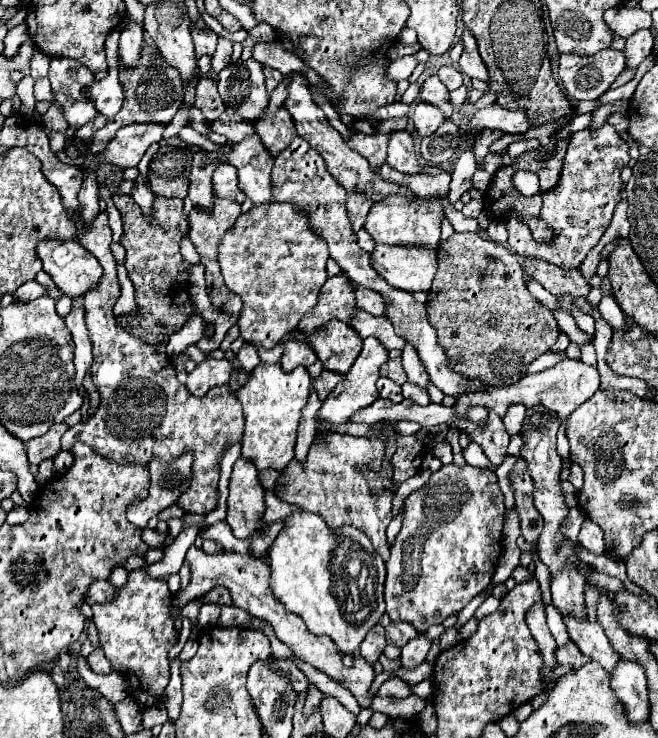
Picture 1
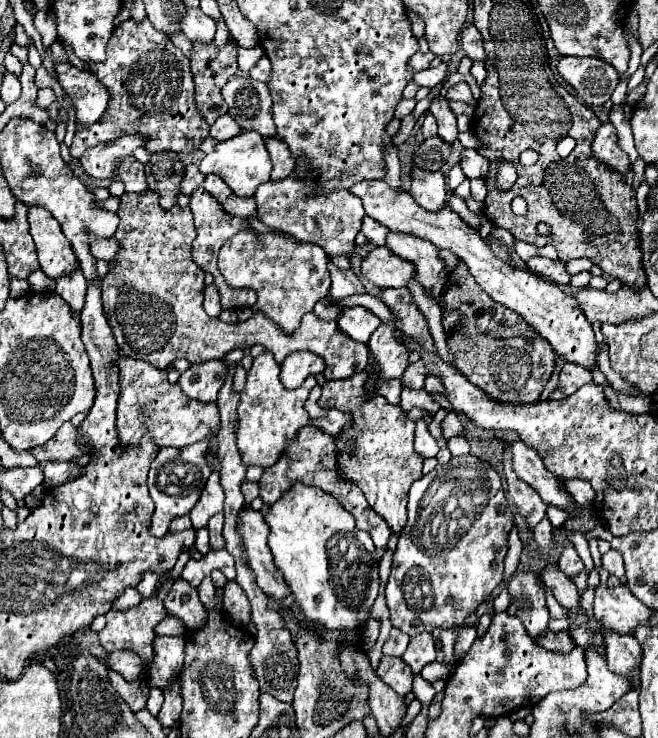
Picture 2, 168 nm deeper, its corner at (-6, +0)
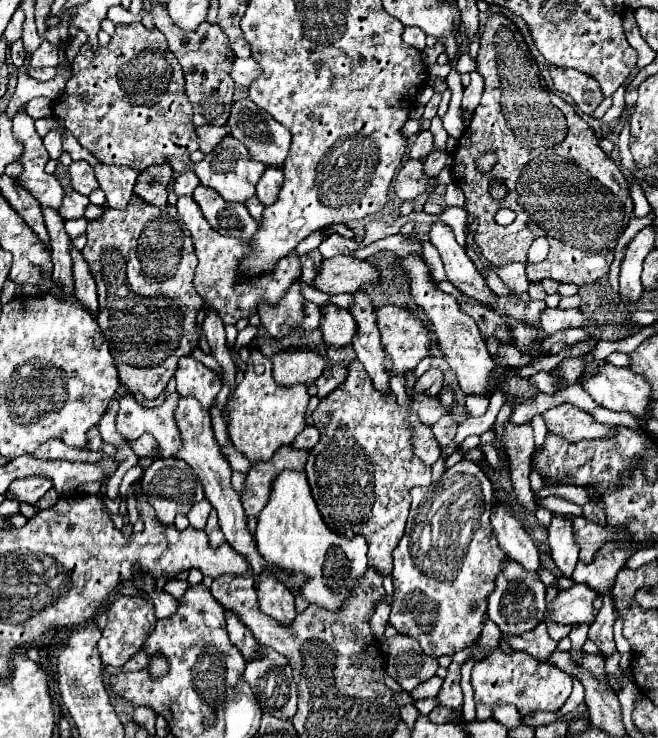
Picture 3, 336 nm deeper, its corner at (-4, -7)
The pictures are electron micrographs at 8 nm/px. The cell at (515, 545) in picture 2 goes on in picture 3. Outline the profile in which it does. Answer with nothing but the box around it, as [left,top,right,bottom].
[437,640,479,708]

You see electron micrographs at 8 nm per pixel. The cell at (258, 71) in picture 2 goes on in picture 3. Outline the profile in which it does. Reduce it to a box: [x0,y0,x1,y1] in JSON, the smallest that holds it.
[231,58,261,88]

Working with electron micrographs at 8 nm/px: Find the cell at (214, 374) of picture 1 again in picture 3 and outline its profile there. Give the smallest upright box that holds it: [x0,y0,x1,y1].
[175,358,221,410]

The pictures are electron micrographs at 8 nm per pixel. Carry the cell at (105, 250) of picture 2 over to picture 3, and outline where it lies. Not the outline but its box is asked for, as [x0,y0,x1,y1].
[65,218,88,238]

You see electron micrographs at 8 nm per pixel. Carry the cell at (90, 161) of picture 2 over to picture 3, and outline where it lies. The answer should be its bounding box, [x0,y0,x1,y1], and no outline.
[69,160,99,194]

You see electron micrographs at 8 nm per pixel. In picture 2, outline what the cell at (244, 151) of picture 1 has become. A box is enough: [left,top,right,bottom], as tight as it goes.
[199,133,271,197]

